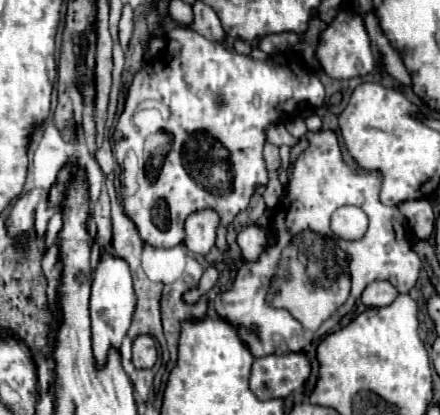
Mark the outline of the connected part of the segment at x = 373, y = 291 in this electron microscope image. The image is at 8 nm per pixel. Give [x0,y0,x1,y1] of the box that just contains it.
[361,282,397,308]

